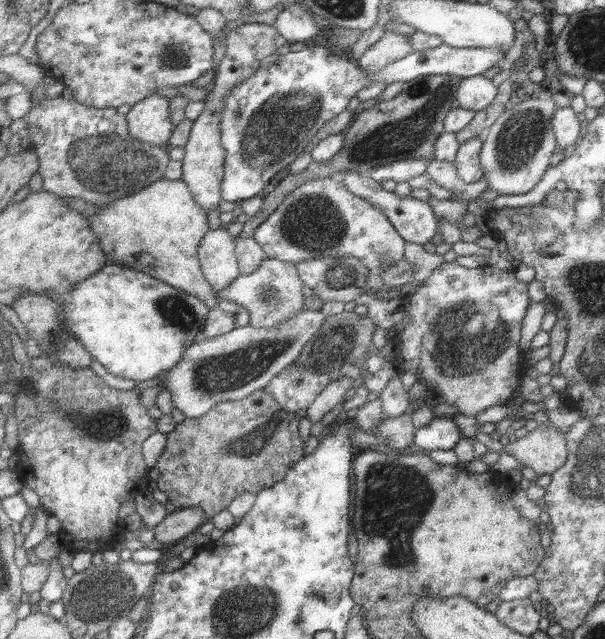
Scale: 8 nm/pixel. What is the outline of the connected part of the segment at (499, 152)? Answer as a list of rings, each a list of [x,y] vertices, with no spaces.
[[[548,94],[522,100],[515,107],[502,111],[485,131],[479,162],[488,191],[494,190],[498,195],[521,195],[542,178],[542,174],[550,166],[550,156],[555,145],[551,118],[556,107]]]

